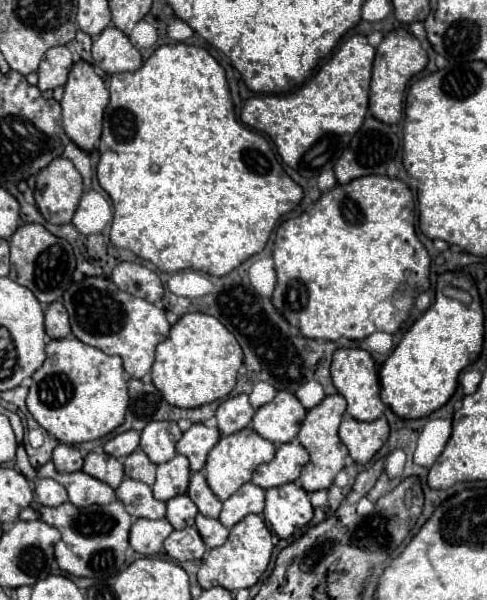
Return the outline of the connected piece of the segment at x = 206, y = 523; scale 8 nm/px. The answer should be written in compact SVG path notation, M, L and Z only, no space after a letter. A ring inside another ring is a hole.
M201 513L197 515L195 527L199 529L199 533L201 533L201 537L209 549L223 545L229 537L229 529L225 525L221 525L219 519L211 519L211 517L205 517Z

